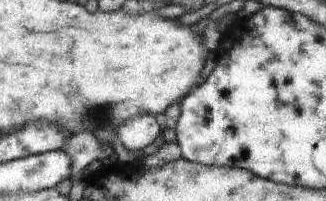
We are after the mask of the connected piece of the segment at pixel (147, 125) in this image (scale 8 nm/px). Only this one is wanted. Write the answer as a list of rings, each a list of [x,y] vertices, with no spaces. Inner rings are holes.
[[[143,114],[143,116],[135,116],[134,119],[127,120],[114,133],[129,152],[139,152],[163,134],[163,127],[161,120],[158,120],[156,116]]]

